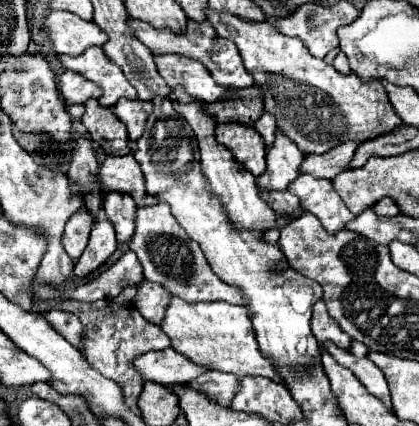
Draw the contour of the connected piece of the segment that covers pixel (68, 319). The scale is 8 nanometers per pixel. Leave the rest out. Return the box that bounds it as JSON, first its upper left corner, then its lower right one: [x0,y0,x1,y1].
[46,310,82,348]

